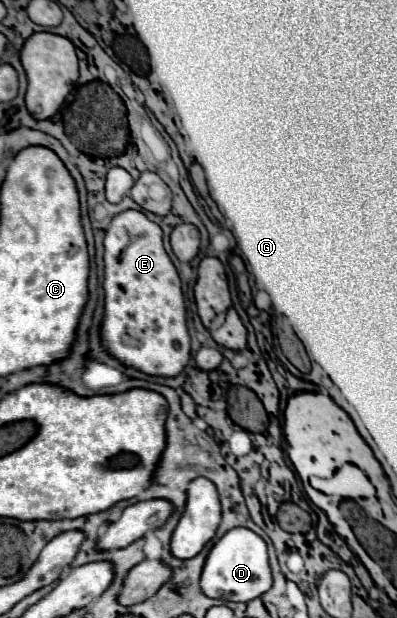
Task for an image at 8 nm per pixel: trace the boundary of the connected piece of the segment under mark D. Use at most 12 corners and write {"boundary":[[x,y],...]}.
{"boundary":[[246,527],[210,551],[208,597],[252,601],[272,587],[266,541]]}

